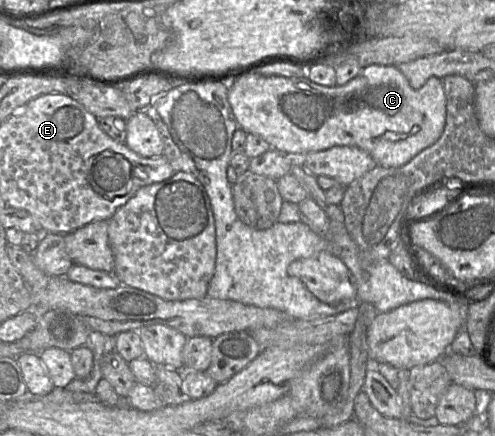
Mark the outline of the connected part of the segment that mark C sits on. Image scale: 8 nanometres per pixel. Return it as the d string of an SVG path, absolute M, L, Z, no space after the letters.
M372 64L362 68L360 73L344 85L322 86L307 77L264 76L257 72L241 76L229 82L228 101L238 123L238 127L247 134L253 133L263 137L271 146L282 153L293 157L302 157L310 152L326 150L334 146L354 146L367 152L376 162L385 168L400 167L412 160L418 153L433 145L442 135L446 124L446 96L443 82L437 76L431 76L424 85L414 89L404 74L393 65Z

